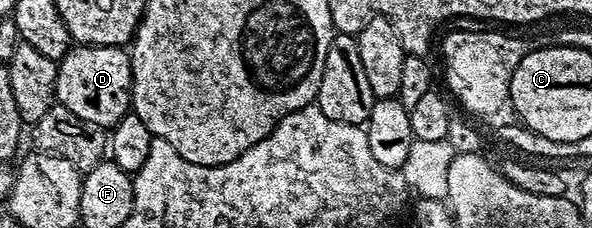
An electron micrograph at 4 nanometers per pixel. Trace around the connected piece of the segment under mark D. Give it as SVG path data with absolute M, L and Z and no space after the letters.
M114 44L73 46L58 62L56 103L74 110L78 118L94 122L106 130L130 111L132 102L132 58Z

